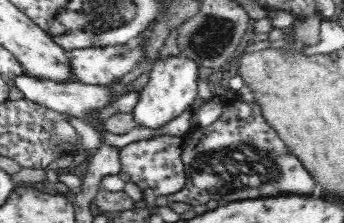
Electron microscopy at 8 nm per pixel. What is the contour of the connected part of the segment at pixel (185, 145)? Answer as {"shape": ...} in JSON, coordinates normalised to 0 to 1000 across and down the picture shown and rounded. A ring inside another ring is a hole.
{"shape":[[[698,444],[680,457],[651,457],[640,529],[605,565],[555,565],[535,601],[526,637],[529,726],[541,776],[541,825],[529,852],[488,874],[494,906],[535,906],[535,915],[599,915],[610,897],[669,906],[669,897],[709,897],[709,888],[756,888],[756,879],[797,879],[820,861],[849,861],[872,874],[936,870],[924,816],[901,789],[901,771],[878,744],[860,695],[831,668],[794,574],[762,520],[759,475],[747,457],[715,462]]]}

